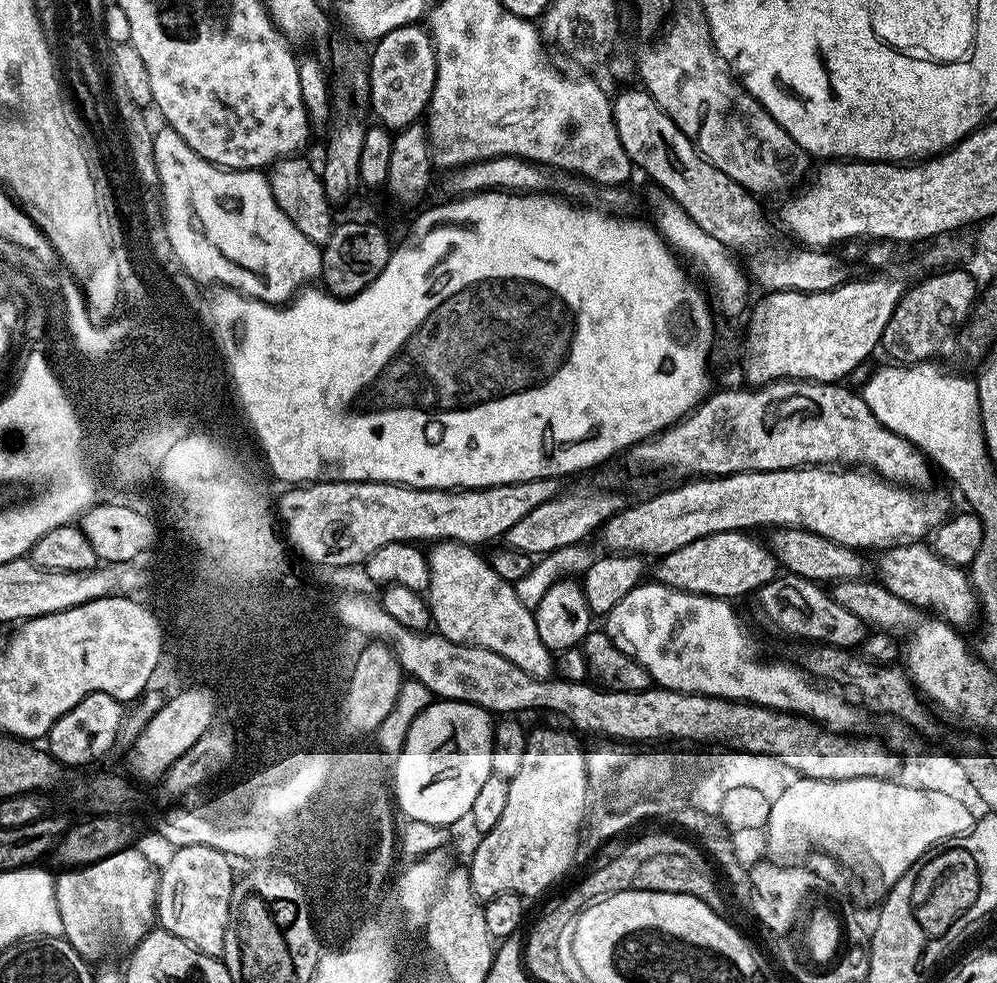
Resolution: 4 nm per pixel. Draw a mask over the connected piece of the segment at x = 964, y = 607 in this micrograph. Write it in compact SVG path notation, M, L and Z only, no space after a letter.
M924 542L897 544L883 549L879 556L878 580L886 590L890 590L890 594L902 598L907 604L915 604L921 610L931 610L957 630L964 630L975 620L977 623L981 611L978 593L963 567L948 564Z

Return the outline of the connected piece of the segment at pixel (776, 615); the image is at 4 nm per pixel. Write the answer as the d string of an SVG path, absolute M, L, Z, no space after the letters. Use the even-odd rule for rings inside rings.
M778 574L755 593L754 600L761 618L774 631L781 632L784 636L849 650L862 645L866 639L866 625L858 618L858 614L850 614L846 606L842 606L832 597L827 587L817 584L815 580L791 574Z

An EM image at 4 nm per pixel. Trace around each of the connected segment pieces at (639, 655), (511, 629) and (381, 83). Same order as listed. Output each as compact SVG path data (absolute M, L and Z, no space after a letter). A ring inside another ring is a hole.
M642 582L637 588L630 590L630 594L626 594L626 598L622 598L622 602L618 602L618 606L608 612L602 628L614 642L614 646L633 656L659 687L672 688L675 692L696 692L699 696L717 696L723 700L740 700L743 704L757 704L779 712L790 712L793 716L805 716L830 732L859 733L859 728L864 724L865 713L839 691L821 686L795 663L792 665L783 664L780 660L763 660L756 653L755 642L748 640L729 601L720 600L716 596L680 592L677 588L667 588L659 582L648 583Z
M442 540L429 548L426 555L431 580L426 599L435 631L448 641L494 650L535 680L549 679L554 672L554 654L538 638L534 612L518 600L513 585L502 579L491 563L483 561L471 545Z
M419 23L407 24L398 30L390 30L381 40L375 41L372 61L367 61L368 69L368 102L373 117L377 116L379 123L389 130L408 128L417 123L427 113L428 103L434 94L436 81L436 51L427 27Z

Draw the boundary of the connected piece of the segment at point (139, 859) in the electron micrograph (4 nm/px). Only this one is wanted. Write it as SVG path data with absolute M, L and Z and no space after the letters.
M136 846L83 868L64 868L61 873L55 881L63 939L68 940L80 956L104 956L116 945L131 950L157 923L160 873L151 858Z

